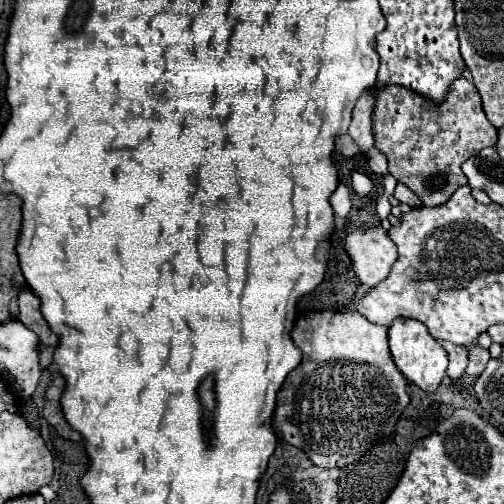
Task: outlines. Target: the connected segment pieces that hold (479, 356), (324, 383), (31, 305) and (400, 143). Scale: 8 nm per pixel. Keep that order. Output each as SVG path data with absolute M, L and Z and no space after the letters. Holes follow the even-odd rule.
M474 345L470 349L470 363L468 363L466 375L468 377L478 377L484 371L488 359L490 359L490 351L484 349L484 347L480 347L480 345Z
M310 311L310 313L300 315L296 319L296 327L292 331L292 339L294 339L296 347L302 351L304 357L302 357L302 363L286 377L286 381L282 385L282 393L278 393L278 405L276 405L276 411L274 411L274 427L278 431L278 437L284 439L290 445L302 449L316 467L322 467L322 469L346 467L346 465L354 463L356 459L360 459L378 439L382 439L384 435L390 435L394 431L396 421L400 419L400 413L410 403L410 395L406 391L408 381L396 369L396 365L392 361L392 355L390 355L390 349L388 349L388 327L368 323L368 319L362 313L358 313L358 311L340 311L340 313L336 313L336 311Z
M22 289L20 297L18 297L18 305L20 305L20 315L18 319L38 335L40 345L56 345L58 337L52 333L52 329L48 327L46 319L40 313L40 301L36 295L32 295L30 289Z
M464 77L452 85L448 101L436 109L428 105L424 97L408 93L408 89L380 89L376 95L376 117L374 117L376 147L388 157L388 173L398 181L416 191L424 207L436 207L450 199L450 195L466 185L466 177L460 165L484 147L494 147L498 131L486 119L482 111L482 99L476 87ZM430 179L442 179L440 187L430 189Z

